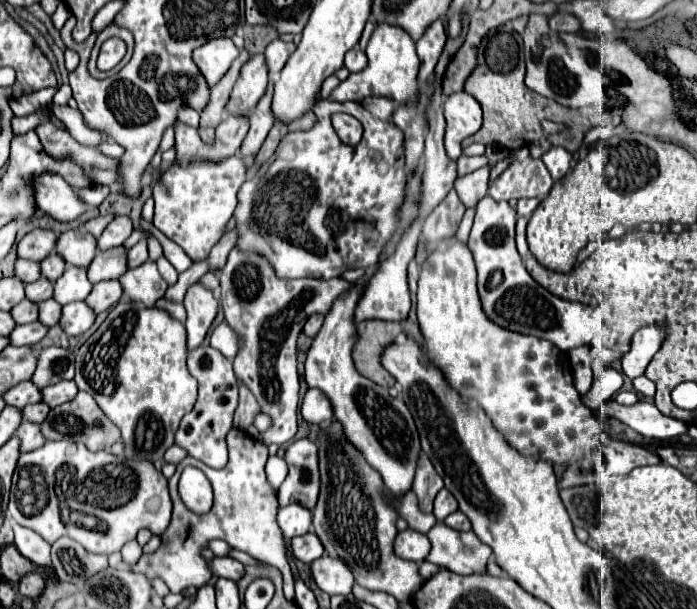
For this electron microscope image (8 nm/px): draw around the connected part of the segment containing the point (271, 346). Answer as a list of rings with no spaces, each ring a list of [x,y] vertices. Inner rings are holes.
[[[232,250],[224,270],[220,272],[222,282],[222,310],[228,326],[240,338],[240,350],[232,364],[236,378],[250,388],[256,396],[260,410],[272,418],[272,426],[260,434],[262,442],[284,446],[288,444],[296,426],[298,408],[298,362],[296,362],[296,338],[302,332],[304,322],[312,314],[328,314],[332,302],[350,290],[350,282],[344,278],[332,280],[280,280],[276,278],[270,264],[256,254],[240,254]]]

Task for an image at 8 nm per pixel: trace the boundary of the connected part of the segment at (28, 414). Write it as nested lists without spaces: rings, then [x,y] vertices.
[[[38,402],[38,404],[30,404],[30,406],[24,406],[22,408],[22,418],[28,420],[28,422],[34,422],[34,424],[40,424],[42,418],[46,418],[46,414],[50,412],[50,406]]]

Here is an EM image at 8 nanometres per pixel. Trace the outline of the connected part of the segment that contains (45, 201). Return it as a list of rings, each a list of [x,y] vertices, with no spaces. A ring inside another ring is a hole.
[[[42,174],[34,180],[36,206],[58,222],[76,220],[86,212],[86,204],[76,196],[74,188],[56,174]]]

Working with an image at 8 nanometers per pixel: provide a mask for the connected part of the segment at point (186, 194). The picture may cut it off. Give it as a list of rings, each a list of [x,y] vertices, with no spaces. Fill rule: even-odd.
[[[230,156],[218,164],[214,162],[194,162],[188,166],[174,164],[164,172],[164,178],[158,186],[154,186],[154,202],[156,202],[156,214],[154,214],[154,226],[164,232],[170,240],[174,240],[194,262],[204,260],[212,246],[222,238],[224,228],[228,220],[232,218],[234,206],[236,206],[236,192],[246,180],[246,164],[238,156]]]

